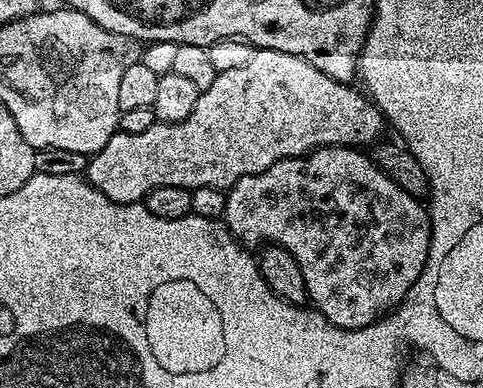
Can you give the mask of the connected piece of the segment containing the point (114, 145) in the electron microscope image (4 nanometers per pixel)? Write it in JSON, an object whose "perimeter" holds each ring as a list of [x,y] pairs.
{"perimeter":[[[257,49],[244,67],[218,73],[211,87],[201,91],[199,103],[195,103],[195,111],[191,111],[187,119],[179,123],[163,121],[147,127],[147,131],[138,131],[136,135],[120,131],[113,133],[104,147],[88,158],[87,179],[96,189],[103,191],[107,199],[132,205],[144,202],[145,196],[155,187],[183,187],[190,191],[215,187],[228,191],[239,179],[267,171],[267,167],[288,157],[304,157],[314,149],[330,145],[372,146],[378,140],[376,137],[387,129],[385,114],[360,88],[353,87],[323,75],[319,67],[299,55]]]}

